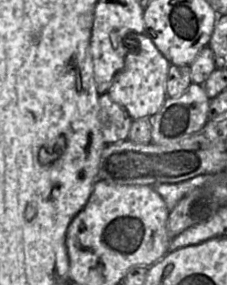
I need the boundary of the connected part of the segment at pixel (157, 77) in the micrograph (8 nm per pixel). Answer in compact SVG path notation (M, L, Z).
M146 34L129 36L132 37L126 38L125 41L129 52L125 55L124 67L114 77L107 93L134 121L150 118L162 107L167 98L166 80L171 64Z

